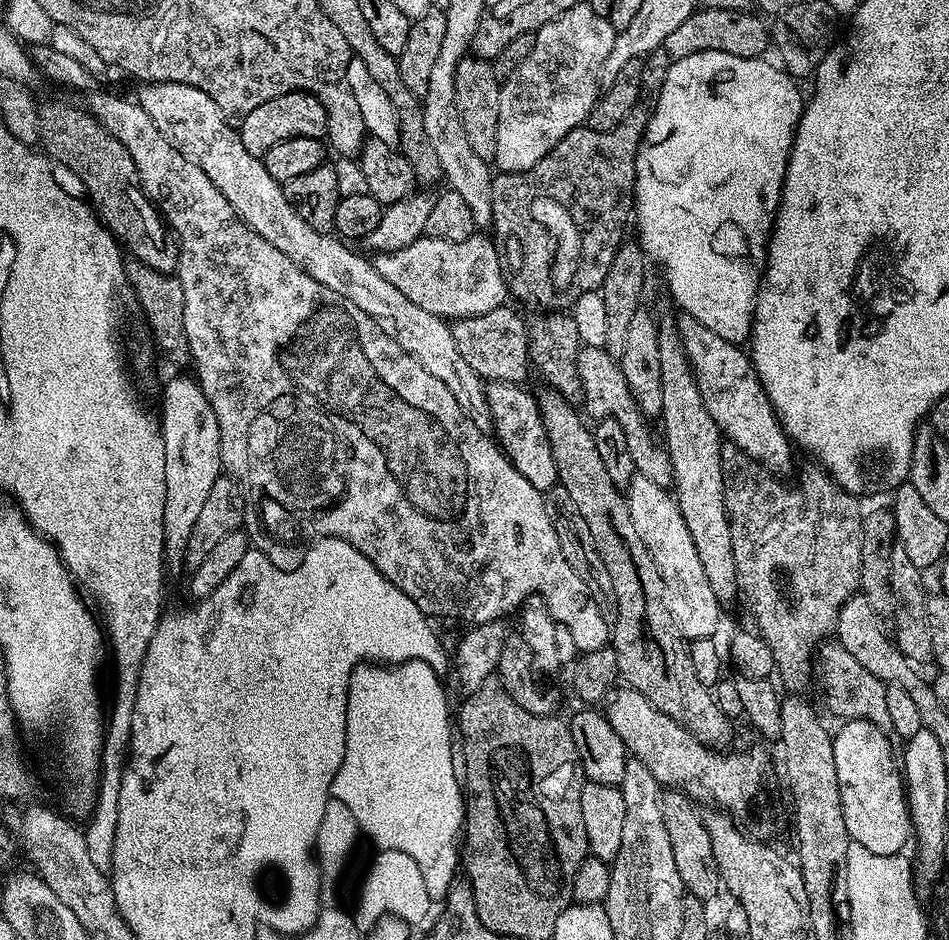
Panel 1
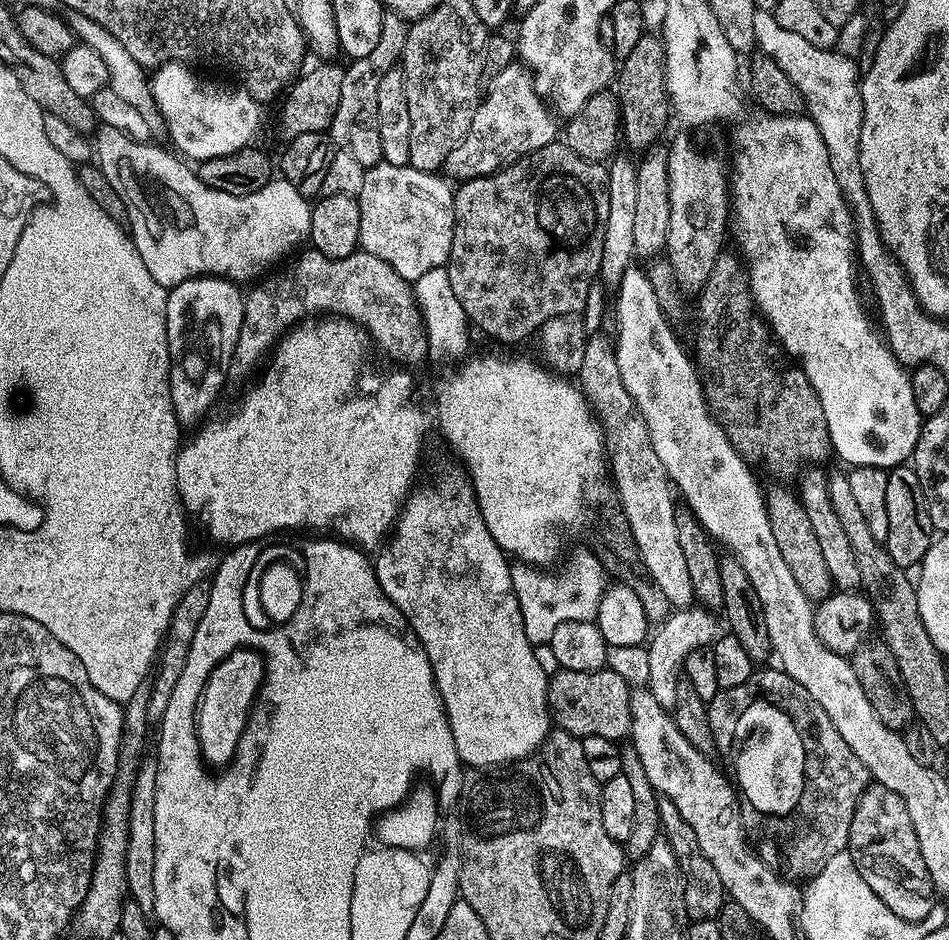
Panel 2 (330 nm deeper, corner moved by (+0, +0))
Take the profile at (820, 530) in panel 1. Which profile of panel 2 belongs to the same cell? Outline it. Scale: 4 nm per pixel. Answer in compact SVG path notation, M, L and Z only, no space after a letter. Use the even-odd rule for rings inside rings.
M735 251L732 252L721 252L718 262L714 262L714 270L710 270L706 278L706 286L698 294L700 334L696 340L694 360L702 377L708 409L722 430L726 430L732 445L745 460L761 460L765 470L776 476L772 478L788 482L792 475L795 477L805 466L823 465L823 460L833 455L826 414L822 410L822 402L818 402L818 394L814 394L814 386L810 386L803 370L790 362L772 335L768 321L756 309L748 281L748 269L743 259Z

